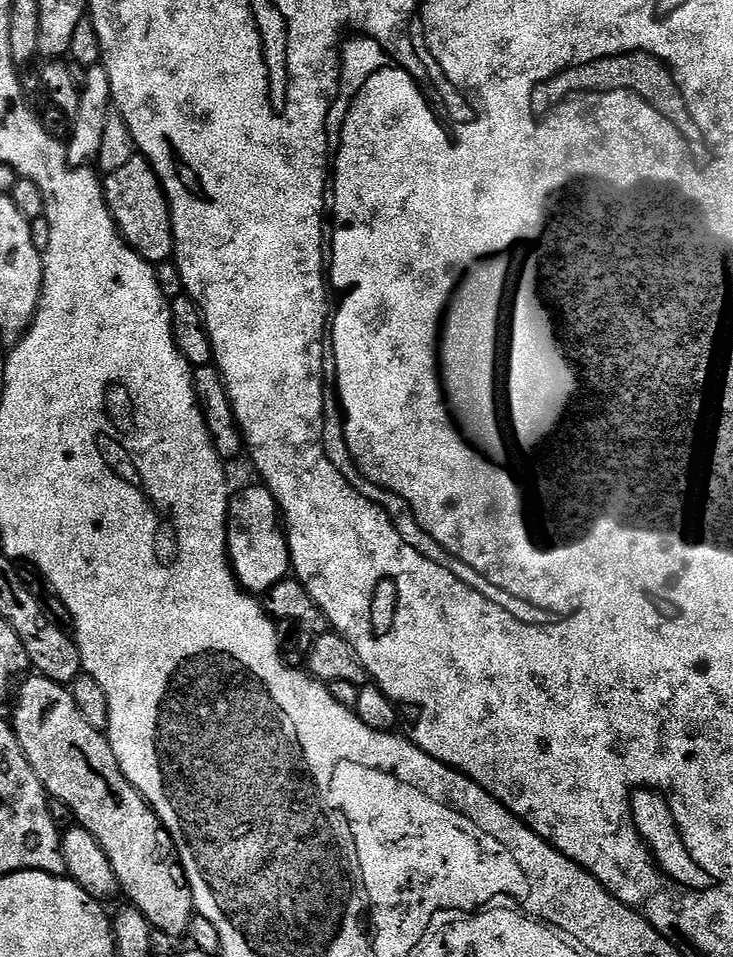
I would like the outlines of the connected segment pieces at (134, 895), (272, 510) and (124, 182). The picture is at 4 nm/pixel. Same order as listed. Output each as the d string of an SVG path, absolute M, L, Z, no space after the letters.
M32 674L19 688L16 713L11 713L10 723L26 763L32 767L34 774L38 774L49 797L66 802L66 806L70 806L76 816L76 824L94 834L94 838L98 838L102 850L106 850L106 856L114 866L114 872L118 874L121 893L125 897L128 895L127 903L142 910L155 931L177 938L183 937L183 932L192 924L192 916L194 920L194 909L184 867L180 865L180 858L176 854L176 843L172 841L172 835L165 830L164 824L156 816L156 811L150 807L142 793L122 774L107 735L101 729L90 726L86 718L82 718L82 710L78 710L71 691L65 685L56 684L45 676Z
M256 484L242 489L237 496L235 493L228 501L228 558L232 562L236 581L245 592L267 594L279 580L289 575L292 556L288 553L288 538L280 505L268 487Z
M138 154L130 158L122 170L107 173L102 183L104 200L125 242L153 266L171 261L176 247L176 240L172 236L172 209L168 206L168 198L164 194L164 187L160 185L160 179L156 177L156 171L149 166L148 161Z

